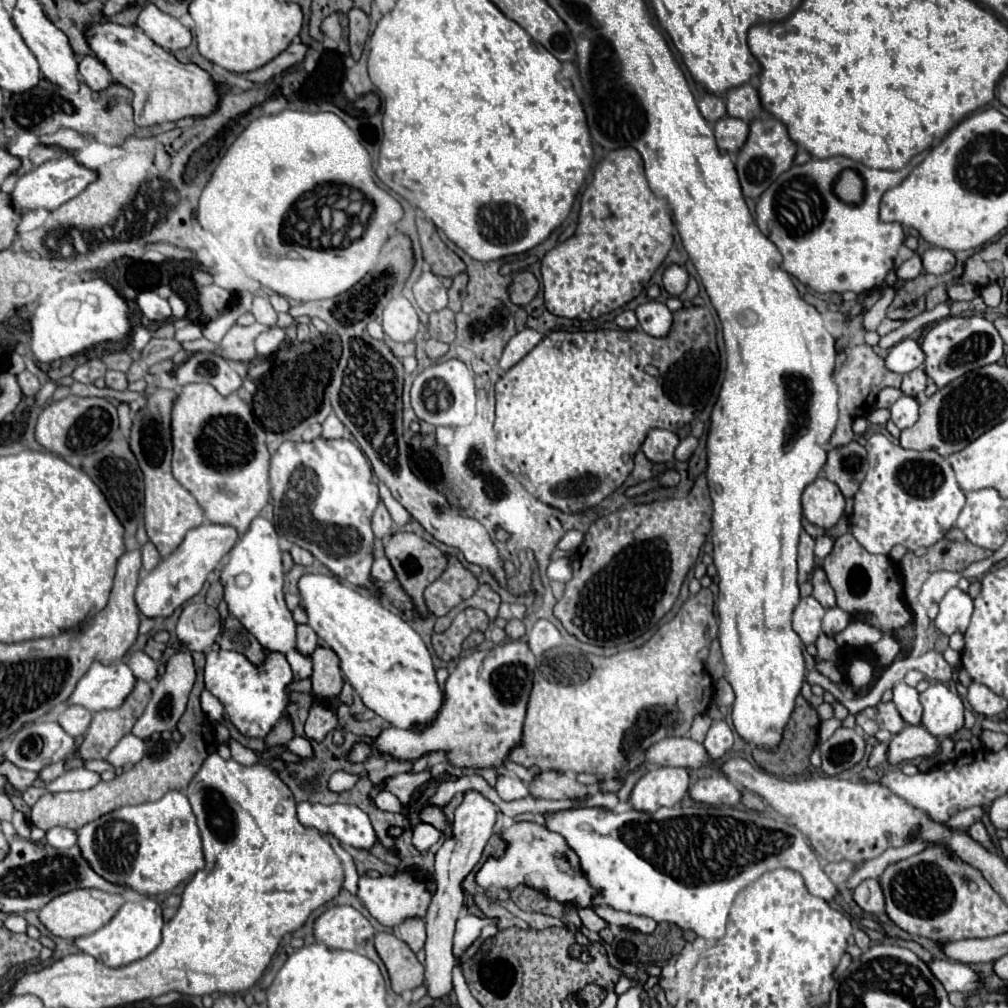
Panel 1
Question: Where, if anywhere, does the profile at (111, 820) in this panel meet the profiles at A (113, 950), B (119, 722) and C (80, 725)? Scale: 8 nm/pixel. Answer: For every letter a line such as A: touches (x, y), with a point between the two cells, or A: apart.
A: touches (152, 896)
B: apart
C: apart

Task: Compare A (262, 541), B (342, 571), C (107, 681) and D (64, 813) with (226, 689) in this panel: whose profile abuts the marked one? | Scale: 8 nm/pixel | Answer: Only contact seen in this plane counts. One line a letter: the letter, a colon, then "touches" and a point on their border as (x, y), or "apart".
A: touches (285, 659)
B: apart
C: apart
D: touches (204, 671)

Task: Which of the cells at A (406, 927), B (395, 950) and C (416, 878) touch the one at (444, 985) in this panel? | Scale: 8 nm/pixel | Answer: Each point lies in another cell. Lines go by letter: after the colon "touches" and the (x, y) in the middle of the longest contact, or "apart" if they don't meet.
A: touches (426, 933)
B: touches (424, 973)
C: touches (427, 906)

